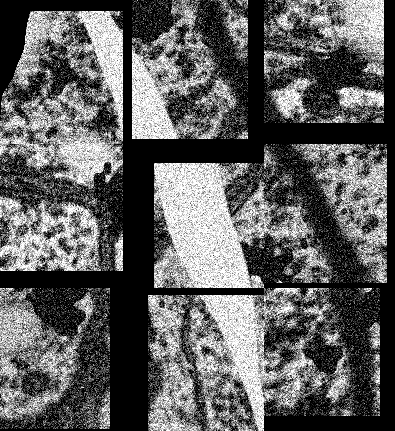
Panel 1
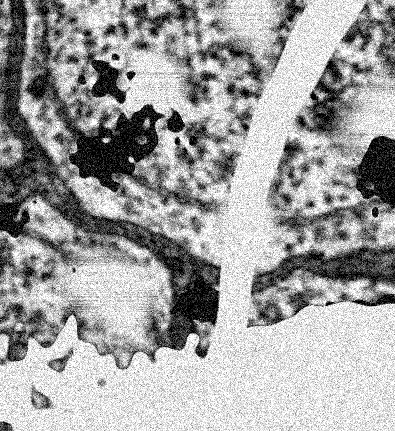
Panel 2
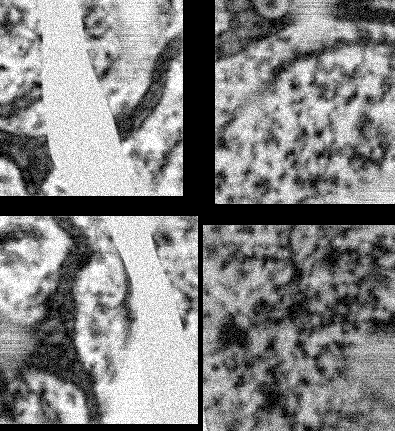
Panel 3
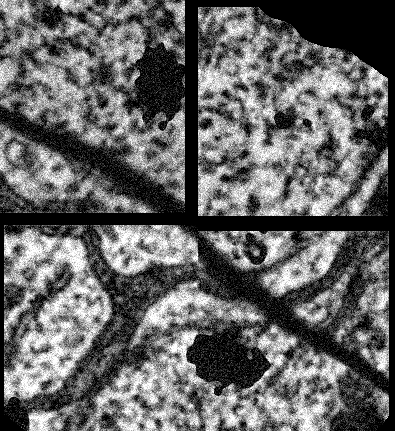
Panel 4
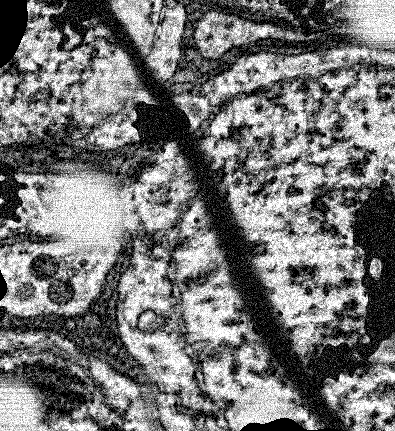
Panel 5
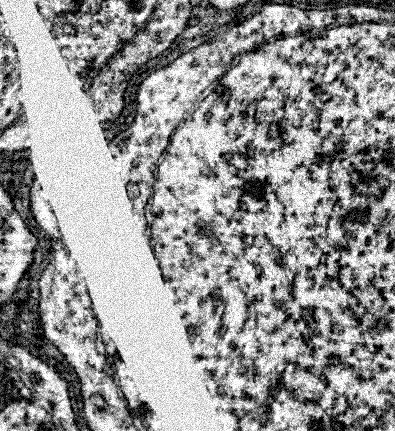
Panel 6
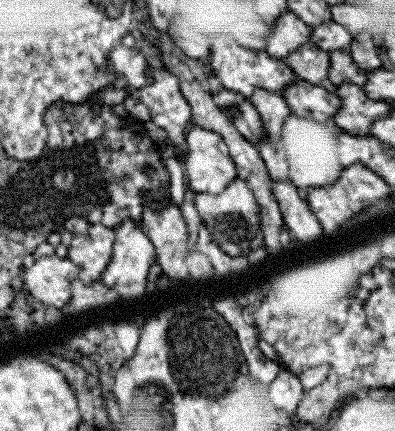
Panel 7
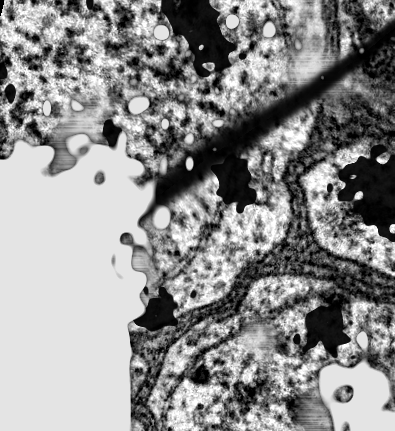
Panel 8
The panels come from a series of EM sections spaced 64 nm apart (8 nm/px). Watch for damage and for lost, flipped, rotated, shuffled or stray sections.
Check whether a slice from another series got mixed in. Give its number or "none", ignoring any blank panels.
7

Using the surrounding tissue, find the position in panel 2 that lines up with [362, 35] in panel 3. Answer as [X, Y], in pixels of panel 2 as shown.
[35, 65]

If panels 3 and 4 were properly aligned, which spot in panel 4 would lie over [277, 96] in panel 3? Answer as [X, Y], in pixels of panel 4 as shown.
[238, 251]

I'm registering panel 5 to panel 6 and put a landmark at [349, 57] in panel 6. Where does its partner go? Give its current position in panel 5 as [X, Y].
[344, 100]

